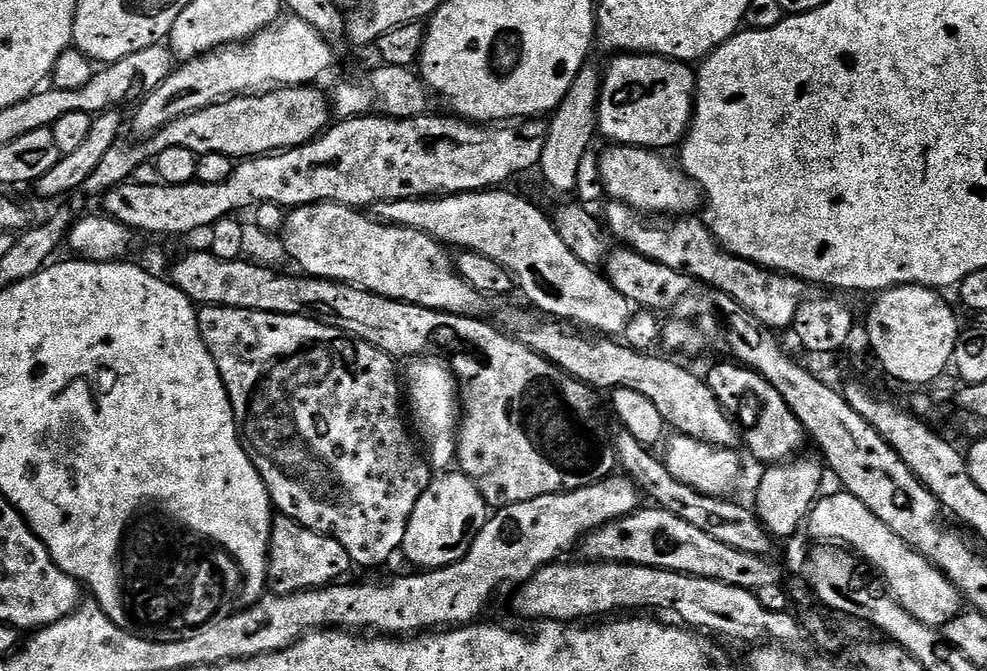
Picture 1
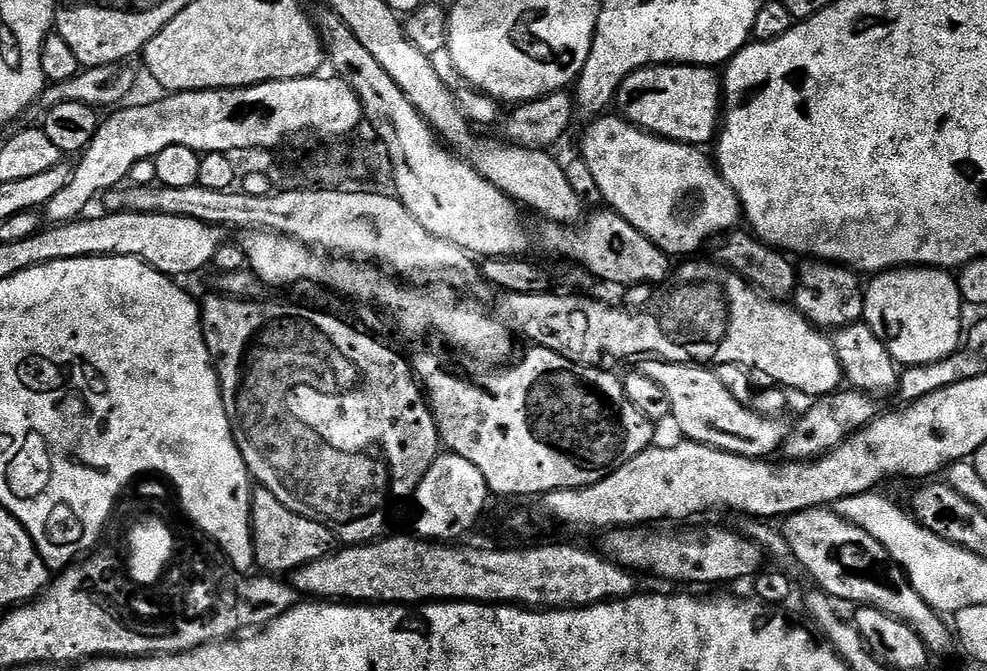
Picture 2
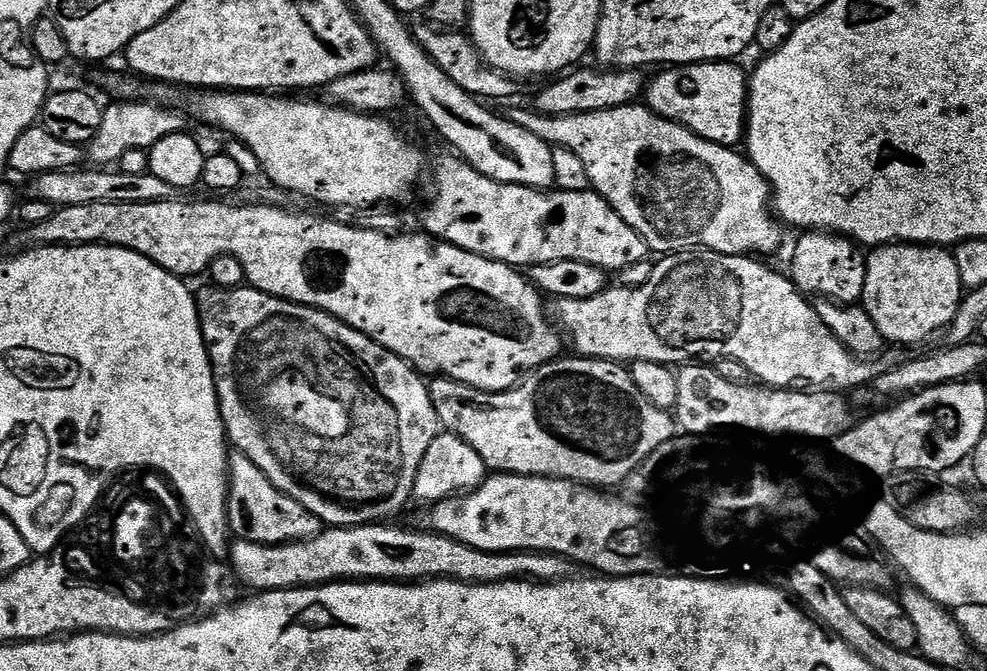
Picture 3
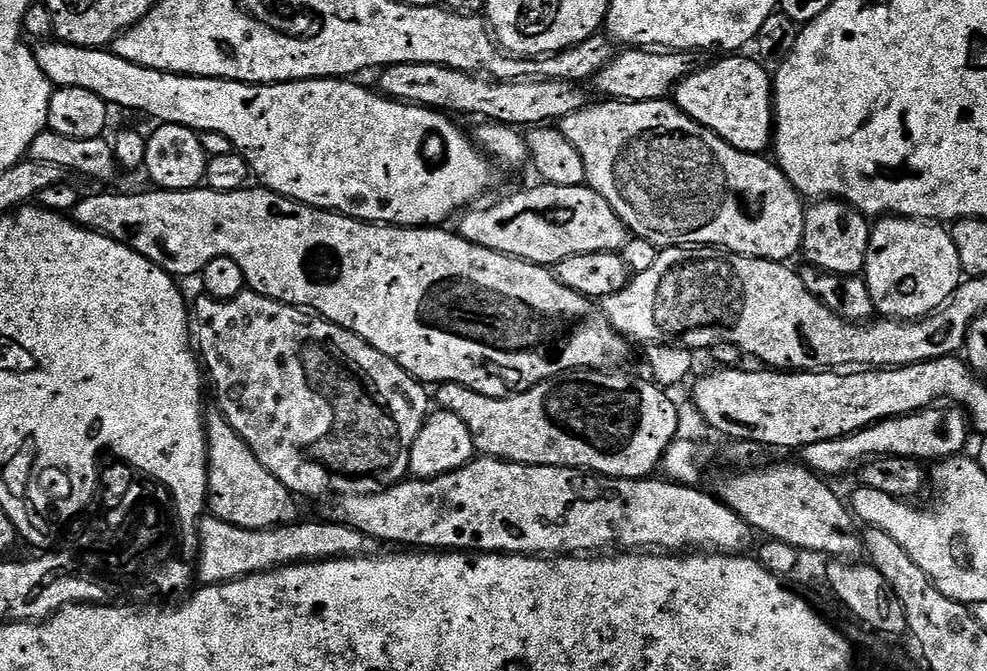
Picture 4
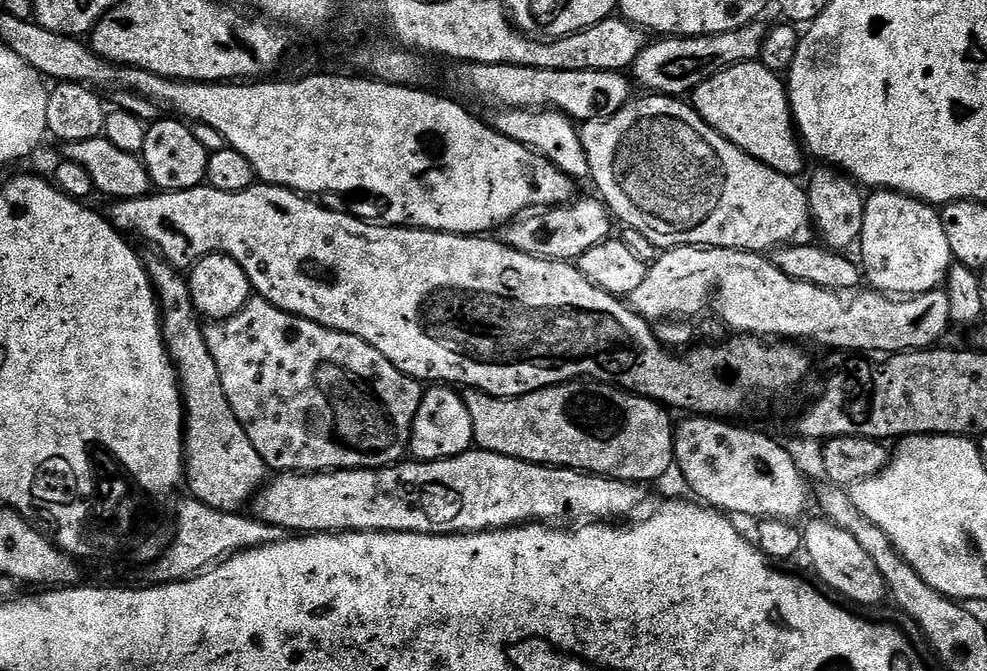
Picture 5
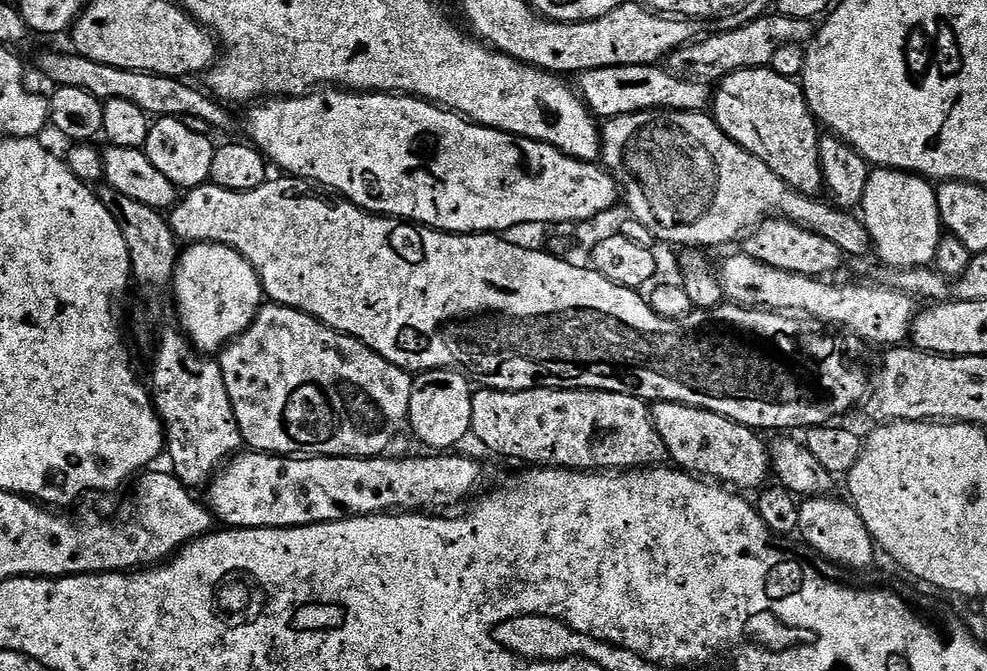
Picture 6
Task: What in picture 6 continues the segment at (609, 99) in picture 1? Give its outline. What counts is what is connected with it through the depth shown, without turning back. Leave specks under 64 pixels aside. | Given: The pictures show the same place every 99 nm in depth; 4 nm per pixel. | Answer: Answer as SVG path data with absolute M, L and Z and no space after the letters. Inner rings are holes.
M743 68L737 72L731 72L729 76L719 81L714 95L710 100L710 112L716 125L724 131L738 146L742 146L754 158L766 162L782 182L786 182L795 192L801 192L803 196L816 196L824 188L824 179L820 169L820 137L816 132L818 121L808 109L808 103L804 97L803 87L793 77L783 76L767 68Z

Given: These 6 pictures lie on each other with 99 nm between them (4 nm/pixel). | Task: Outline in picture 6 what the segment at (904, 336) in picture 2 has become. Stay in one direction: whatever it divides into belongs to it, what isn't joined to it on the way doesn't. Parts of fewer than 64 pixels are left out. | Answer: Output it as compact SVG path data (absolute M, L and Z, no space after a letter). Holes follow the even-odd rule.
M873 167L868 173L866 194L862 198L859 211L862 213L871 247L874 252L876 248L882 263L890 264L892 268L901 268L927 267L935 261L942 225L936 201L936 188L925 177L917 176L914 172L900 172L897 168Z

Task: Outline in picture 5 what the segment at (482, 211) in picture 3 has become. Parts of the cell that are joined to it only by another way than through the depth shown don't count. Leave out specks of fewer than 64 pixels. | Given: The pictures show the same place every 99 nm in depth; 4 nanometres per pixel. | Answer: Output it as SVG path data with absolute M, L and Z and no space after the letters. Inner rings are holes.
M573 199L555 208L521 215L503 229L503 232L505 231L504 236L502 235L503 243L531 256L575 262L579 256L586 254L586 250L590 250L590 246L598 246L603 240L609 239L613 235L612 224L614 225L613 217L599 199L580 199Z

